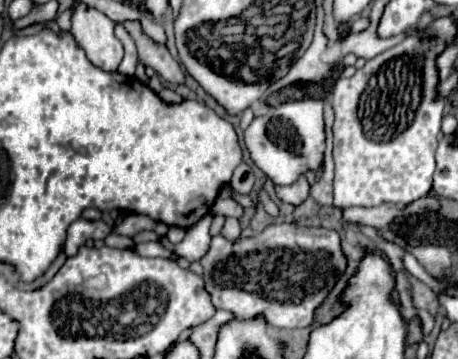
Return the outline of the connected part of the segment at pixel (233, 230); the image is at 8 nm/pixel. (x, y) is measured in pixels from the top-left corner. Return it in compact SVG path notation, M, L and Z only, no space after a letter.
M226 218L224 220L224 226L220 230L220 234L228 240L238 240L240 238L240 224L238 224L238 218Z

